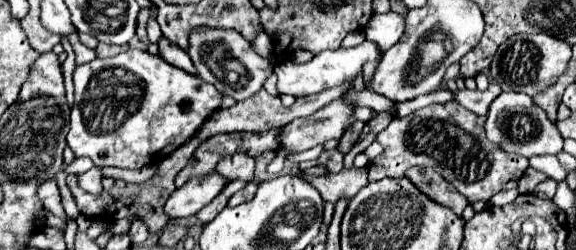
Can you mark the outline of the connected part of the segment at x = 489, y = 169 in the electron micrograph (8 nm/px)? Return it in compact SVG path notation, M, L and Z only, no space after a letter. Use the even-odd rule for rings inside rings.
M455 100L447 104L431 104L411 118L391 120L391 124L377 136L383 152L369 164L369 182L383 178L401 178L411 166L431 166L447 182L451 182L469 202L489 200L489 192L501 192L517 186L527 164L525 156L511 156L485 136L485 118L459 106Z

